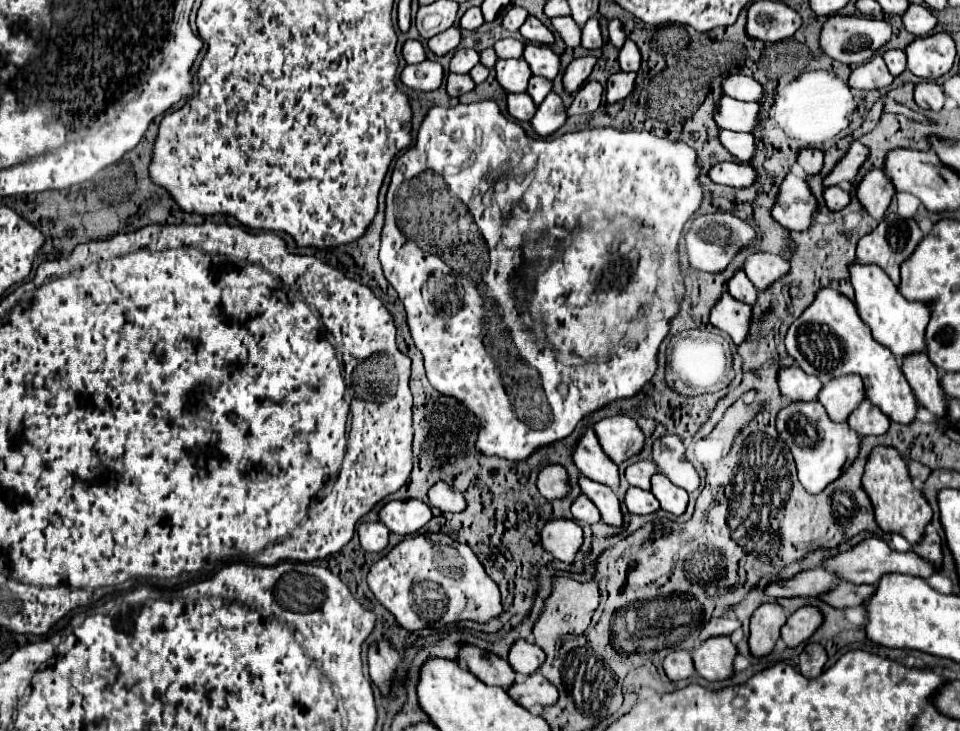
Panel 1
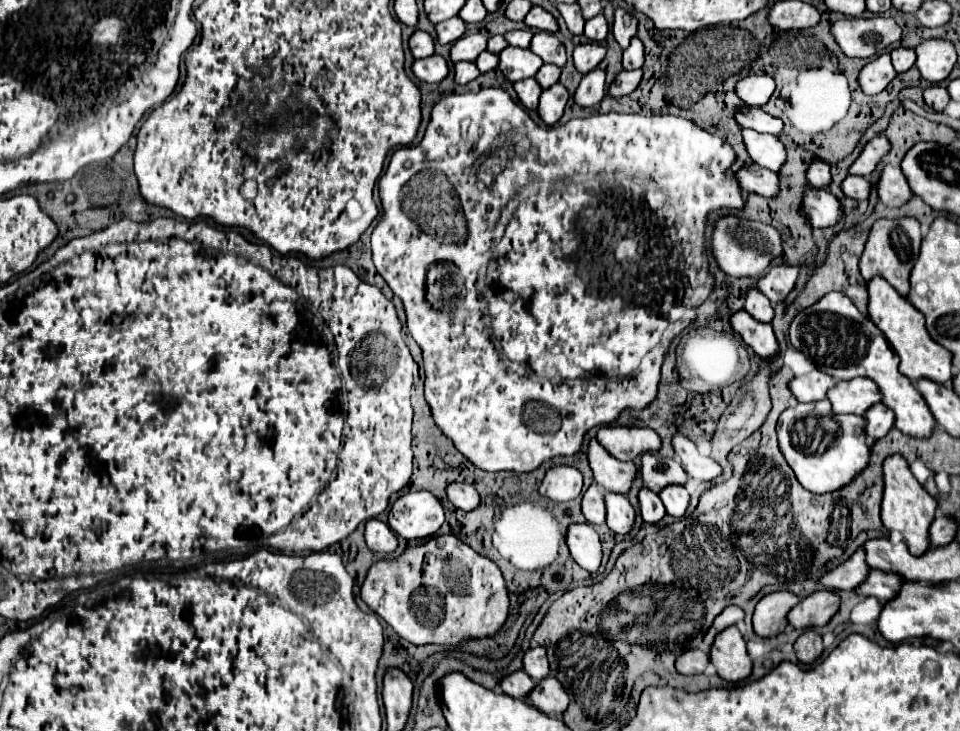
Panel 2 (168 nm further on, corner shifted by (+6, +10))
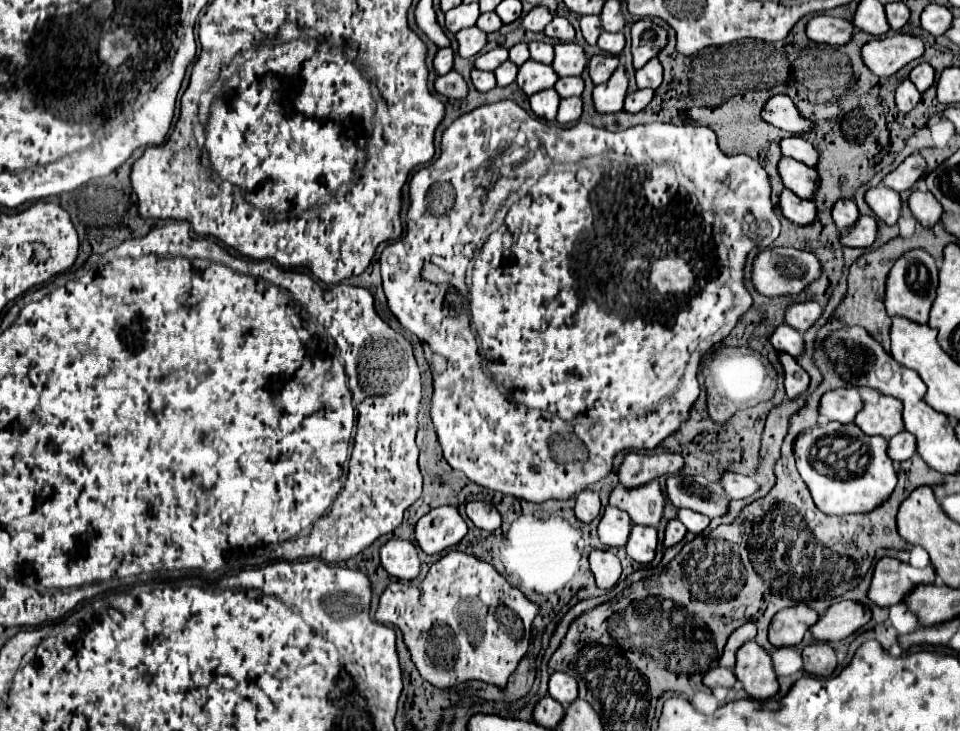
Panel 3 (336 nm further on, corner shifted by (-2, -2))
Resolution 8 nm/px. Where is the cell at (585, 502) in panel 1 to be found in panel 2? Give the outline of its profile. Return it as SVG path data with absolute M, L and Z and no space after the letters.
M596 482L590 484L590 488L582 496L582 514L590 524L604 524L606 520L606 508L604 508L604 490Z

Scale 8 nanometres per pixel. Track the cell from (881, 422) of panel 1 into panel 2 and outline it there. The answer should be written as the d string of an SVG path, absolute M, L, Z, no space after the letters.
M880 402L870 406L870 410L866 410L864 418L866 418L866 434L870 440L878 440L878 438L886 436L894 424L894 412Z

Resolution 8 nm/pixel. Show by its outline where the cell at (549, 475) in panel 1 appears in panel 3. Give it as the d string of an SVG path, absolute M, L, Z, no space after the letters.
M584 490L582 494L578 494L578 500L576 500L576 518L584 524L590 524L594 518L598 518L600 514L600 498L596 492L592 490Z

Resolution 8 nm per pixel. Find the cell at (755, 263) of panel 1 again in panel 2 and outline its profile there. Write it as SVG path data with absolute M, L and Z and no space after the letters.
M778 264L766 272L766 276L758 278L756 288L770 298L770 302L782 302L786 294L794 288L794 282L798 278L798 266L788 266L788 264Z

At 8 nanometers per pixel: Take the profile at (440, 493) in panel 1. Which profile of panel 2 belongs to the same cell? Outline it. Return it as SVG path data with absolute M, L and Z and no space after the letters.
M452 482L446 488L446 498L450 504L454 504L460 510L474 510L480 504L480 496L474 490L474 486L466 482Z

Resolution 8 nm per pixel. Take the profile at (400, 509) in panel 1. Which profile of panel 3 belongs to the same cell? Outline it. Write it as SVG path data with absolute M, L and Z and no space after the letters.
M454 506L434 508L416 524L416 538L426 554L438 554L458 544L466 532L468 526Z

